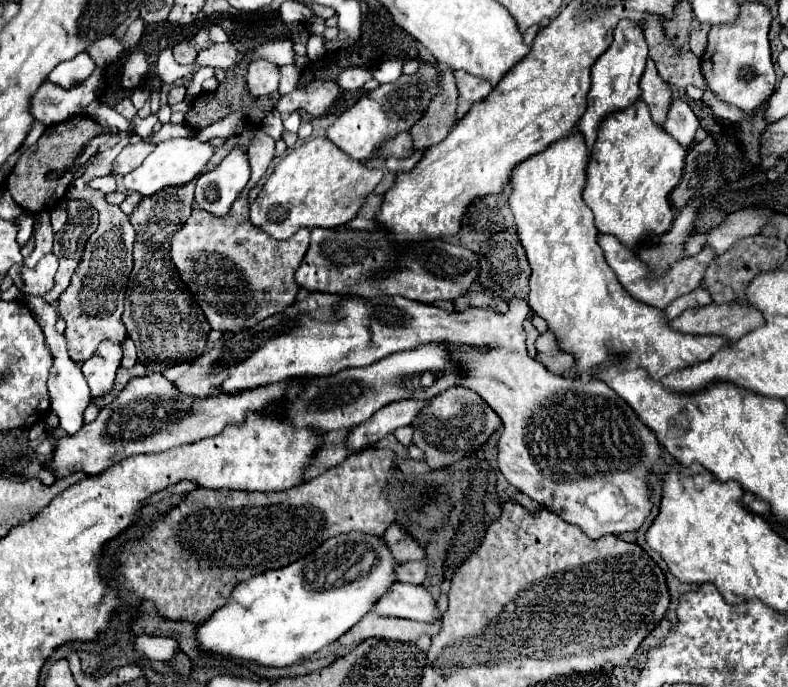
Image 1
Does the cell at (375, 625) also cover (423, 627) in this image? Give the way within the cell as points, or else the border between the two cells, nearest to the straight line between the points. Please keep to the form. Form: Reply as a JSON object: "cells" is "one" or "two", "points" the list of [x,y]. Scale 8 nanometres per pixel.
{"cells":"one","points":[[399,631]]}

